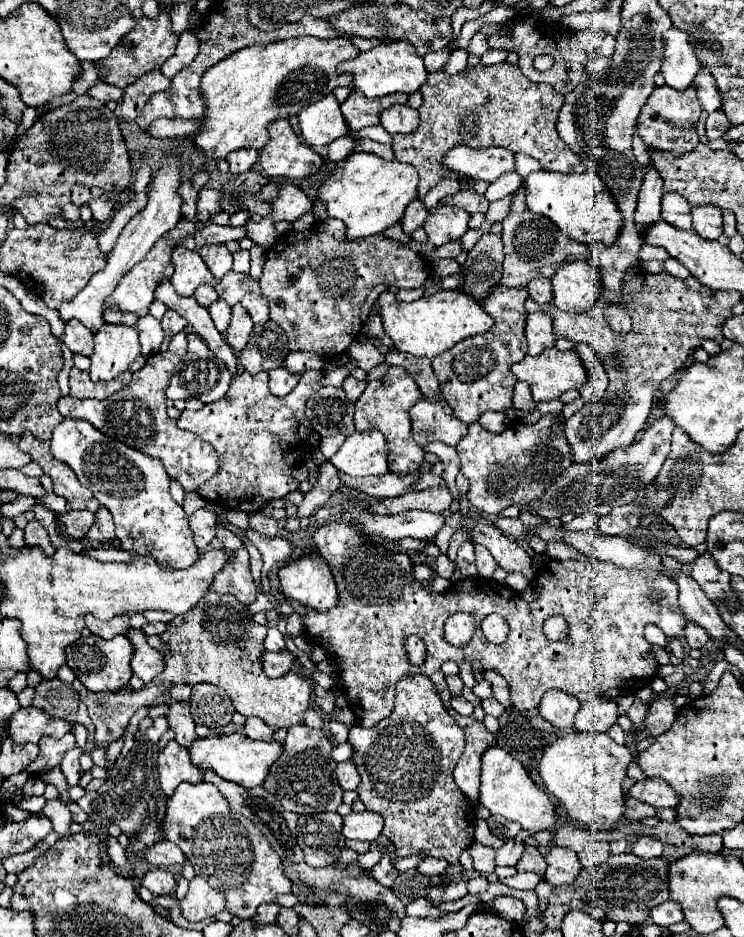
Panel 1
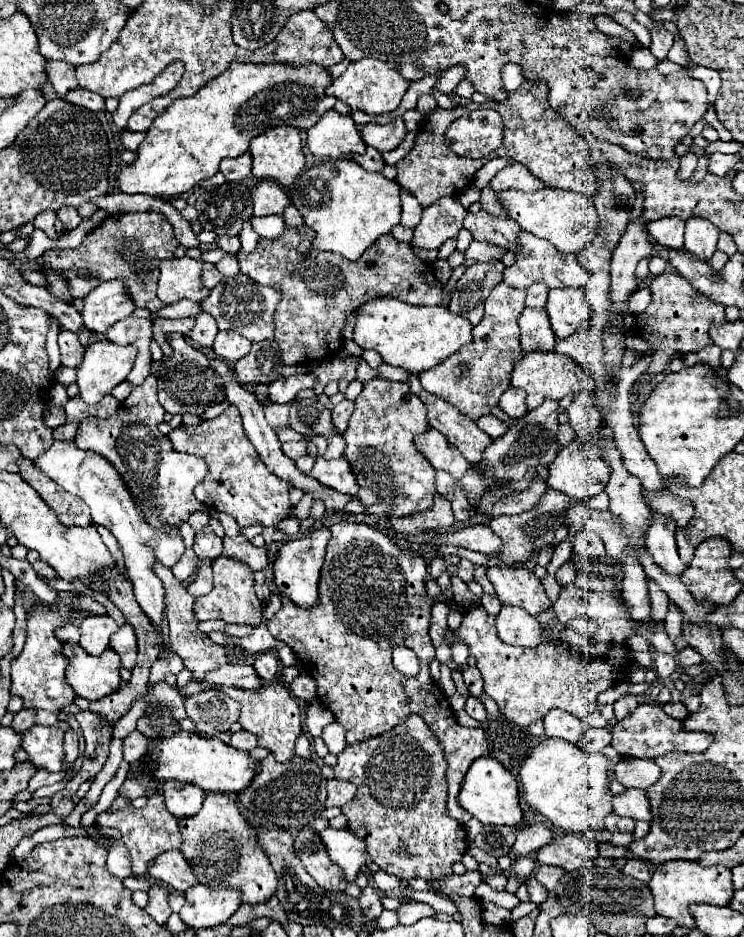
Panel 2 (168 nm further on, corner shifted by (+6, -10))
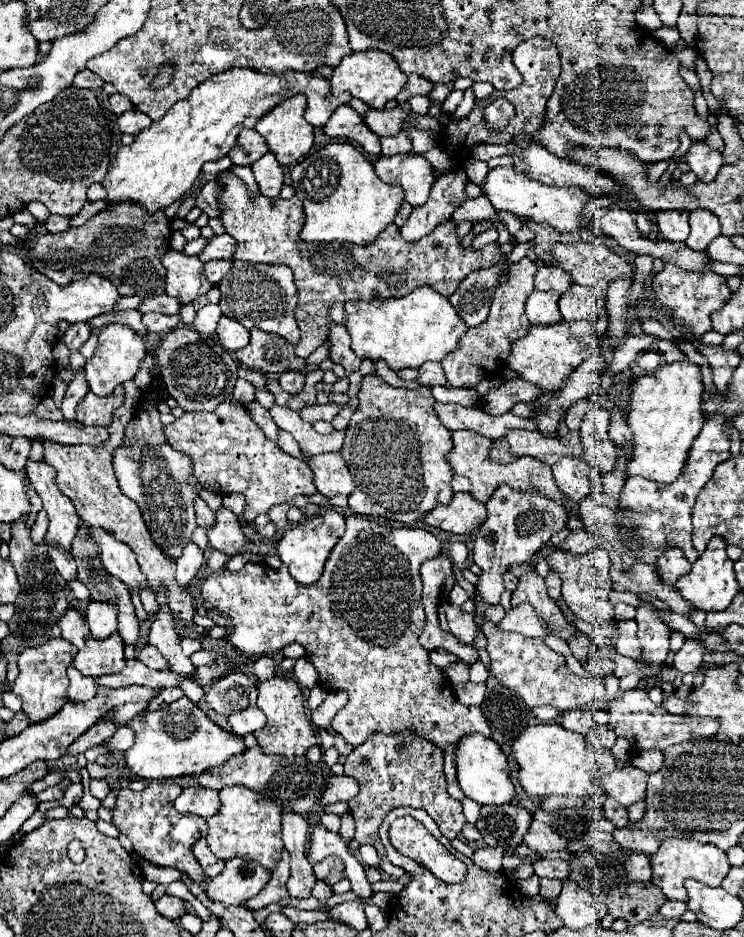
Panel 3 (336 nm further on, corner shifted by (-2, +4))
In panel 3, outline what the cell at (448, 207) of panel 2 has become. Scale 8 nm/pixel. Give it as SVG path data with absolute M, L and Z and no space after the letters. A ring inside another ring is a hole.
M462 168L440 174L430 190L426 204L416 206L406 224L400 228L402 238L408 242L416 242L424 238L428 232L432 232L438 226L438 222L450 218L454 208L466 200L466 182L468 178Z

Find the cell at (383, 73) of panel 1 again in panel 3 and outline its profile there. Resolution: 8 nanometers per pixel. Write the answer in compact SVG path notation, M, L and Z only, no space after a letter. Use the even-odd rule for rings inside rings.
M354 52L344 56L342 62L334 68L330 78L330 92L332 96L340 96L342 92L350 92L354 98L362 100L368 108L382 110L388 100L394 100L398 92L404 88L408 76L398 68L396 60L392 60L386 52Z

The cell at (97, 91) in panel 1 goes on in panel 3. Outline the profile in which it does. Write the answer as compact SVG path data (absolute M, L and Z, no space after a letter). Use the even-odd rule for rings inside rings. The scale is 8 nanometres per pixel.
M82 70L78 72L78 76L74 76L74 86L76 88L88 88L88 90L98 90L102 88L104 80L100 76L96 76L94 72L90 70Z

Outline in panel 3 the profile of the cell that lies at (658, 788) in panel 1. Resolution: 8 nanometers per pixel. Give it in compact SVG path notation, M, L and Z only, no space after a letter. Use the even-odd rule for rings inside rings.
M626 764L624 768L618 768L612 774L600 776L596 784L604 790L604 794L612 796L622 806L630 806L634 802L640 802L642 796L646 796L646 778L646 772Z

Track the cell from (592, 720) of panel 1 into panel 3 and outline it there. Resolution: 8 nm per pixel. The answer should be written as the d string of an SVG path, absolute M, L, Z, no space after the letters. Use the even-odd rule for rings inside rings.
M594 726L592 732L586 736L586 744L590 750L612 750L616 740L616 734L610 732L610 728L604 726Z

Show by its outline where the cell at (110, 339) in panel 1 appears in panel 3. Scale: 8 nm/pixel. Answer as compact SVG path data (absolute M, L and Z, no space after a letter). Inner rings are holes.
M110 324L100 330L98 334L98 346L94 350L94 356L86 360L86 380L90 386L90 392L96 396L110 396L116 386L134 380L134 376L140 370L140 362L146 356L146 346L142 336L138 336L132 328L124 324Z

